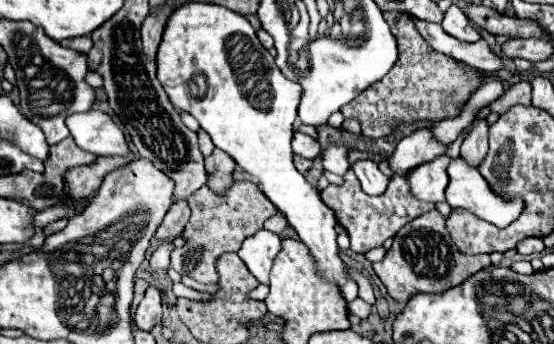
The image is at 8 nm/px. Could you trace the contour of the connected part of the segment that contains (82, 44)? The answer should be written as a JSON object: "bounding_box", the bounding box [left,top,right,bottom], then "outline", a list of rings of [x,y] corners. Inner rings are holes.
{"bounding_box":[59,36,93,54],"outline":[[[83,36],[83,38],[77,38],[77,40],[63,40],[63,42],[59,42],[59,44],[63,44],[63,46],[71,48],[71,50],[75,50],[75,52],[81,52],[81,54],[87,54],[93,42],[89,40],[89,36]]]}

